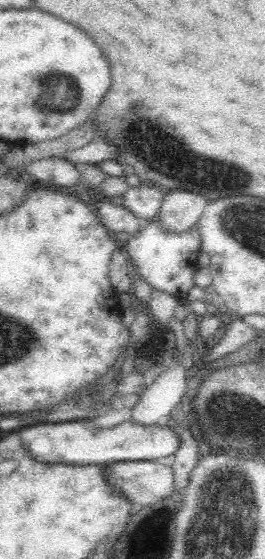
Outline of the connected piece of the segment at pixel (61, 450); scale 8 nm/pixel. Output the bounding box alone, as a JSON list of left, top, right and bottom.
[19,419,183,463]

